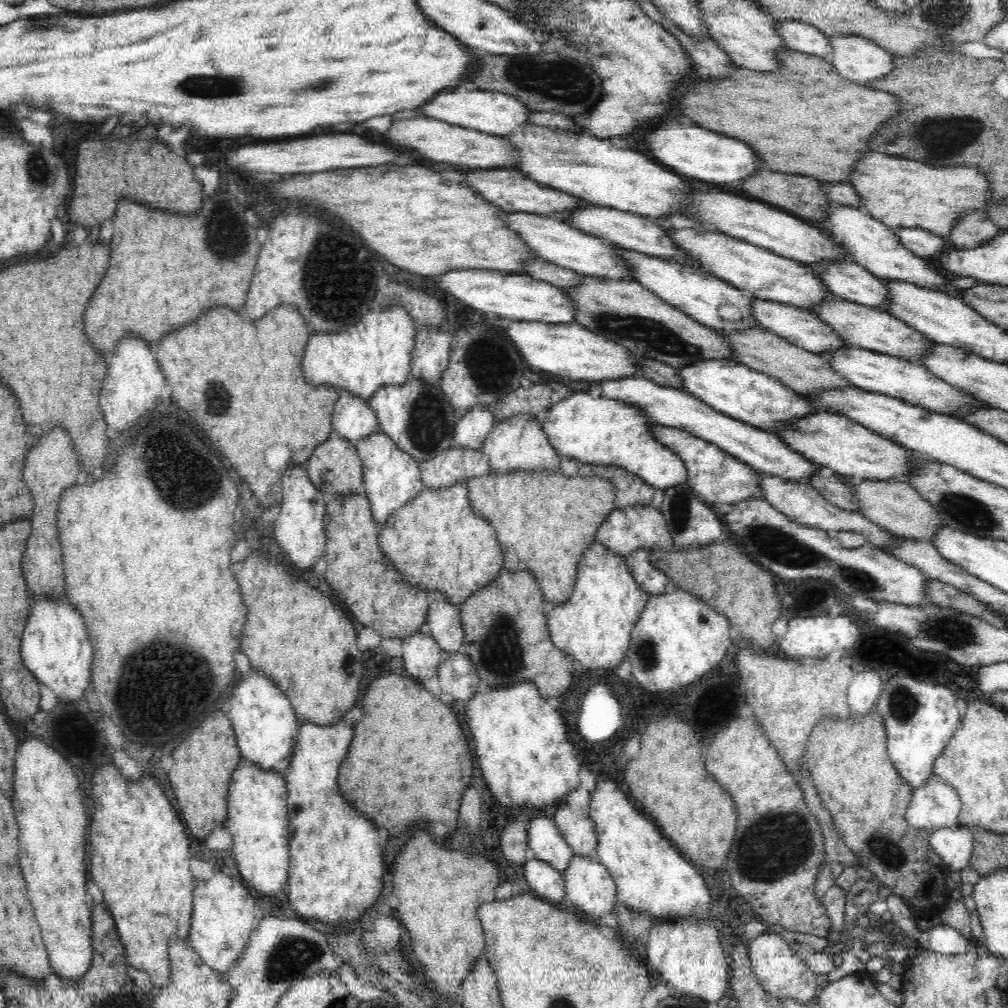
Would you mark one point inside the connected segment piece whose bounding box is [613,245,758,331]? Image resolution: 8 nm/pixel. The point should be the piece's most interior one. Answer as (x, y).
(707, 299)

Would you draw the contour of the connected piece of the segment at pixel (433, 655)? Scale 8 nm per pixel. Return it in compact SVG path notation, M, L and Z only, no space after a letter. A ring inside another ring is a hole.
M426 628L416 634L410 634L403 640L404 668L410 676L418 678L420 682L438 676L438 667L444 652L440 650L437 642L430 636Z

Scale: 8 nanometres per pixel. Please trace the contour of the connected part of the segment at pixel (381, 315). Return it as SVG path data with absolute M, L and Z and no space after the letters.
M404 308L370 312L347 330L334 334L310 331L309 338L304 351L302 374L310 378L312 386L334 386L338 393L346 390L368 403L380 387L403 385L410 377L414 322Z

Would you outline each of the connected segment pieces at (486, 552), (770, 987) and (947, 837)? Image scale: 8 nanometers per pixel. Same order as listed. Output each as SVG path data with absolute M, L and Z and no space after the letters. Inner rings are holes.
M454 482L445 489L423 487L417 497L395 510L380 528L378 546L386 559L394 565L406 585L422 586L426 592L438 591L450 605L460 609L461 604L478 589L490 586L503 569L503 552L490 522L470 509L466 482Z
M764 934L754 940L750 940L750 965L756 973L760 987L768 995L778 999L782 1003L786 999L802 1002L806 1005L815 1002L818 991L821 988L816 984L816 975L808 969L808 965L800 958L795 958L784 939L776 934Z
M956 824L934 830L929 844L952 875L969 867L973 854L973 835L969 828Z

